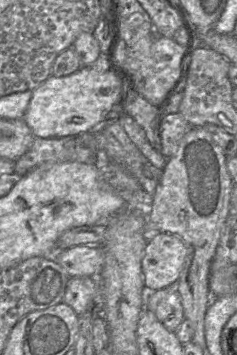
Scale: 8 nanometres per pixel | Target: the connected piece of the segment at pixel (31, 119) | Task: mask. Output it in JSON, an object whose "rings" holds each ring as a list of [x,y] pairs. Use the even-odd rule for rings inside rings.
{"rings":[[[82,66],[68,76],[50,75],[35,88],[23,119],[35,138],[61,138],[87,133],[105,121],[109,112],[120,103],[120,92],[121,80],[111,70]]]}

